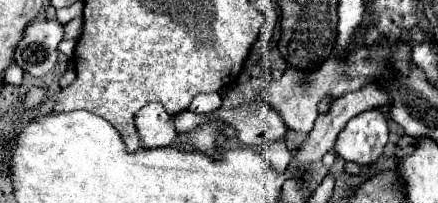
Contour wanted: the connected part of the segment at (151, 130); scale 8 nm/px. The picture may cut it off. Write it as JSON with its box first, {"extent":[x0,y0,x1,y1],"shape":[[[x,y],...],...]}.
{"extent":[137,103,177,149],"shape":[[[149,103],[137,113],[137,129],[143,141],[143,147],[155,149],[155,147],[167,147],[175,141],[177,129],[173,123],[173,115],[165,111],[159,103]]]}

